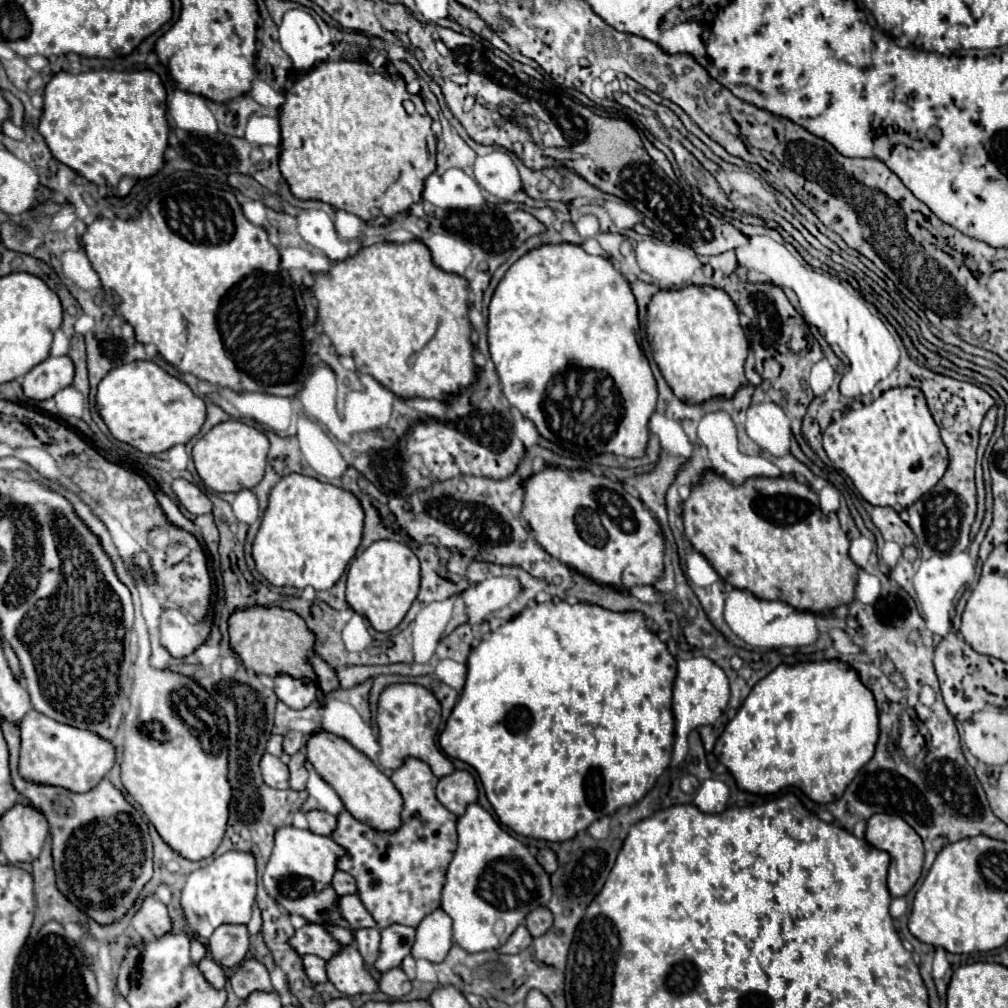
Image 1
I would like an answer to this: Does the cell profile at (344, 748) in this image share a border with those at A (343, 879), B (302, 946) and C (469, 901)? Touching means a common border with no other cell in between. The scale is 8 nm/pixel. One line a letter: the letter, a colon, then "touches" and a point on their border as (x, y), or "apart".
A: apart
B: apart
C: apart

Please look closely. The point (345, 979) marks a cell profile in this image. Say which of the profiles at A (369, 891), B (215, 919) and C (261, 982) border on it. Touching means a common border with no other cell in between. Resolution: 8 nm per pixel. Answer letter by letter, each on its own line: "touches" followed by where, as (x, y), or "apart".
A: apart
B: apart
C: apart

